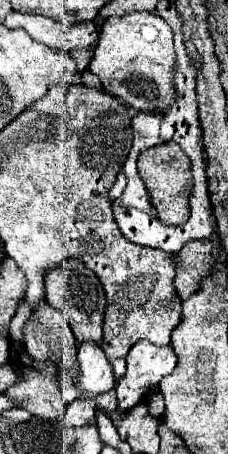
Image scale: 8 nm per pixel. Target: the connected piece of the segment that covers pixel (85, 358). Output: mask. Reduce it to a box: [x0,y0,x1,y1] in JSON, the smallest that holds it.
[78,342,114,398]

